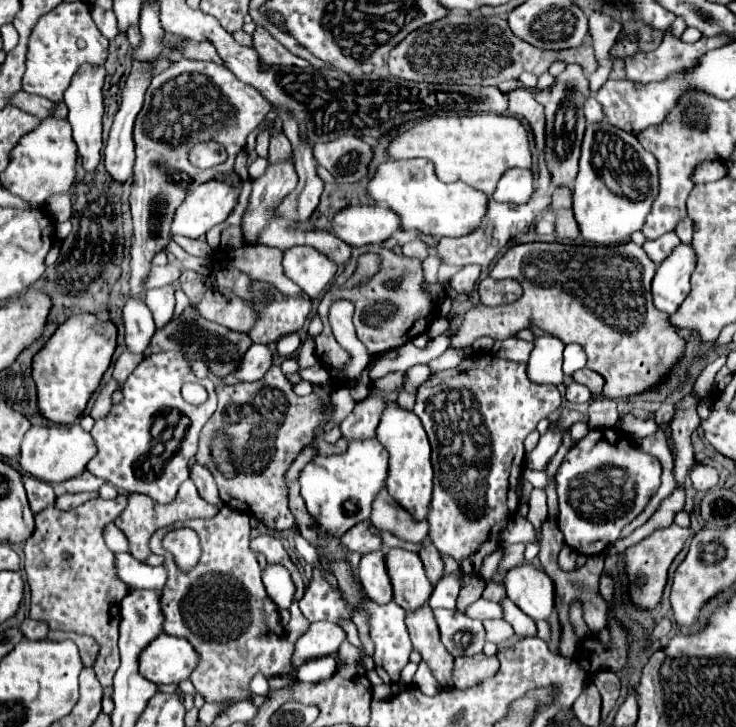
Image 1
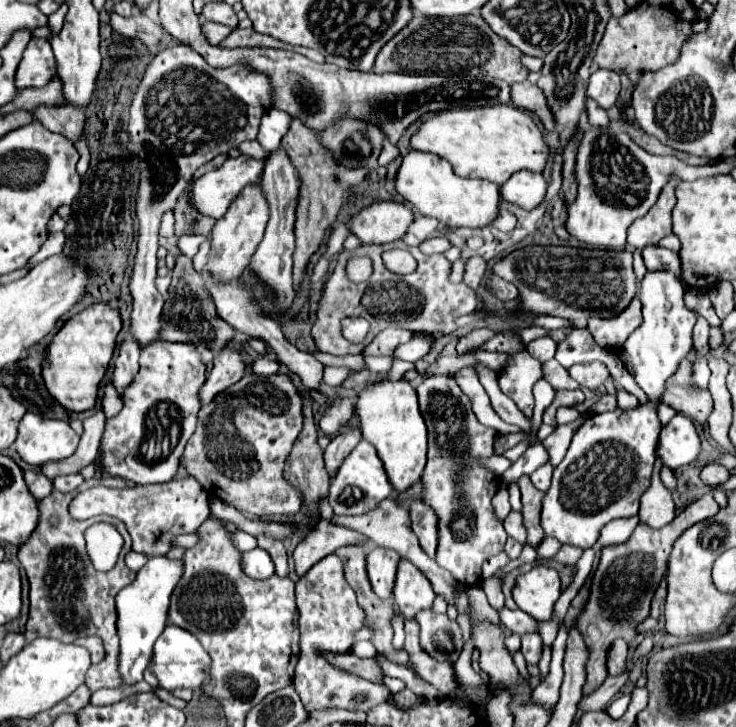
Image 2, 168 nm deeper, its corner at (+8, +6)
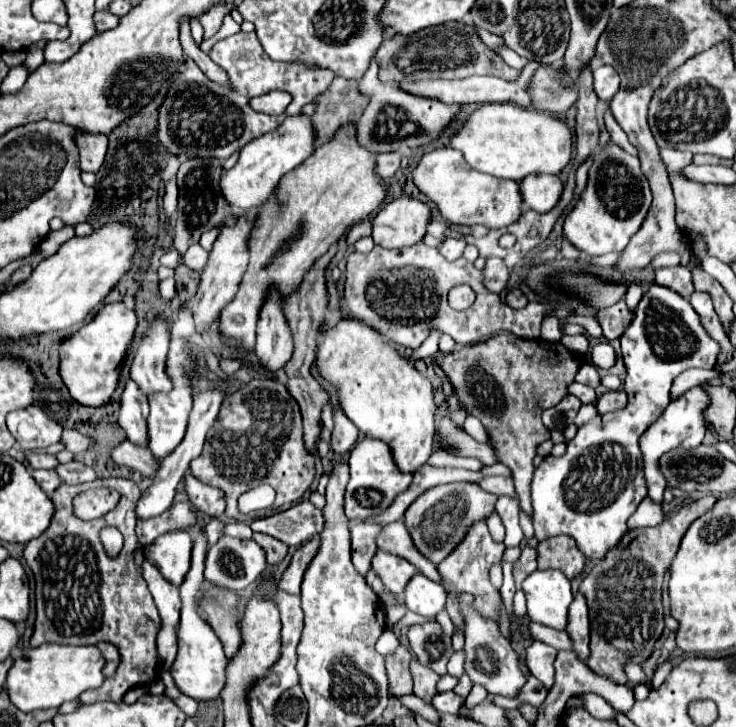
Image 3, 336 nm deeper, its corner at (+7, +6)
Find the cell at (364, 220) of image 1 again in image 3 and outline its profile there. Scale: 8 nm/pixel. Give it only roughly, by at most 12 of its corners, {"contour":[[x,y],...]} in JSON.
{"contour":[[413,198],[385,204],[373,218],[383,248],[417,244],[429,206]]}

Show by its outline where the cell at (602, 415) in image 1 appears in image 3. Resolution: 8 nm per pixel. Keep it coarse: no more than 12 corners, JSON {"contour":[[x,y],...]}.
{"contour":[[623,390],[605,392],[597,398],[599,414],[623,408],[627,394]]}

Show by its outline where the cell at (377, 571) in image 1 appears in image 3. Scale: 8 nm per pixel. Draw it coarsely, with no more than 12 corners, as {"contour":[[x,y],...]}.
{"contour":[[377,550],[373,570],[387,590],[403,594],[419,572],[407,560]]}

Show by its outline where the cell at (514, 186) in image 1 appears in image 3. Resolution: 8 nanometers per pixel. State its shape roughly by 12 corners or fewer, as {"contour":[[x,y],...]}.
{"contour":[[553,174],[519,182],[523,202],[535,212],[551,210],[563,190]]}

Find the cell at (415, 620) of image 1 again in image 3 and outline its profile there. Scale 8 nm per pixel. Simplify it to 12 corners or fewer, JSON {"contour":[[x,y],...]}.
{"contour":[[411,660],[413,694],[431,700],[439,674]]}

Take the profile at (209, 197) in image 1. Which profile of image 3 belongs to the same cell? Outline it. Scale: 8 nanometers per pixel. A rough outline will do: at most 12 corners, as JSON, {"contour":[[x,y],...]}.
{"contour":[[309,116],[241,148],[221,174],[237,214],[259,208],[313,154]]}

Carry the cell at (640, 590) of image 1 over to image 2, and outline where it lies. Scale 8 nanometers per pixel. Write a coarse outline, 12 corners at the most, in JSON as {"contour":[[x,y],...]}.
{"contour":[[712,492],[668,526],[638,524],[602,548],[578,614],[590,648],[584,694],[608,676],[616,638],[650,616],[674,542],[714,516]]}

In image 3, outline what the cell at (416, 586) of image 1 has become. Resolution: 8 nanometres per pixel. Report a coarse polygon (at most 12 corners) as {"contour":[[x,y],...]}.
{"contour":[[419,574],[405,588],[411,612],[433,618],[445,608],[441,584]]}

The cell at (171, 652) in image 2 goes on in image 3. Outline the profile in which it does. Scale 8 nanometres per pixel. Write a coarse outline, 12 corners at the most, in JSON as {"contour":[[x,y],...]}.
{"contour":[[205,542],[179,586],[183,608],[171,676],[195,700],[225,686],[227,658],[199,614]]}

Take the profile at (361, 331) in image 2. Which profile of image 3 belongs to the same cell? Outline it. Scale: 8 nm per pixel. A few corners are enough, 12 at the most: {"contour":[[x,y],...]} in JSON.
{"contour":[[359,320],[317,364],[401,472],[429,460],[431,382]]}

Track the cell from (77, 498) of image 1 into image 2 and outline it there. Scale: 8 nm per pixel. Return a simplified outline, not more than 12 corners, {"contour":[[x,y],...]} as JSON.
{"contour":[[82,474],[56,476],[54,488],[74,492],[82,482]]}

